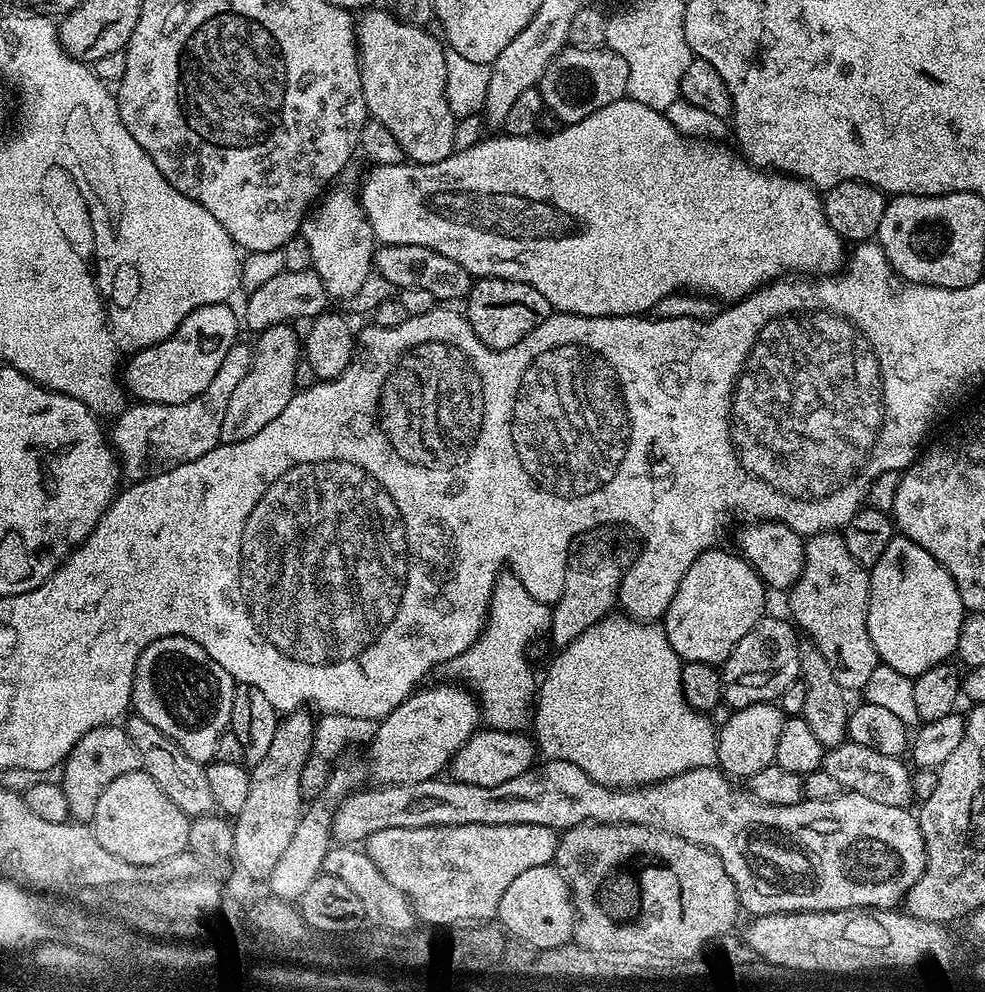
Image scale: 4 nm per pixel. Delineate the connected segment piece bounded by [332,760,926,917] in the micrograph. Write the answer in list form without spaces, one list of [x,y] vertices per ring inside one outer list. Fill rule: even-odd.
[[[548,760],[545,763],[545,768],[541,770],[537,776],[532,776],[525,774],[523,776],[519,776],[518,778],[510,778],[510,782],[502,782],[502,786],[490,786],[489,788],[483,788],[482,786],[470,786],[469,784],[464,784],[461,780],[454,780],[451,778],[437,778],[434,780],[427,780],[426,782],[414,782],[413,784],[390,784],[387,786],[376,786],[373,787],[373,792],[359,792],[359,790],[353,791],[351,795],[347,798],[341,799],[339,801],[340,804],[335,805],[334,811],[332,812],[332,839],[336,844],[347,844],[349,846],[359,845],[361,842],[367,841],[368,837],[372,835],[372,833],[377,832],[378,830],[386,830],[387,828],[424,828],[430,825],[444,825],[444,826],[466,826],[467,824],[485,824],[486,826],[506,826],[507,824],[529,824],[530,826],[546,826],[547,828],[551,828],[553,830],[563,830],[566,828],[573,828],[574,826],[578,826],[579,824],[641,824],[642,826],[646,826],[647,828],[657,828],[659,832],[669,832],[670,834],[674,834],[678,838],[686,838],[690,842],[694,842],[698,846],[702,846],[703,848],[710,848],[713,852],[715,852],[716,857],[722,862],[722,866],[726,870],[726,874],[730,874],[730,878],[734,882],[734,886],[736,887],[736,893],[738,894],[738,898],[740,899],[741,909],[746,913],[752,912],[751,915],[753,917],[757,916],[769,916],[770,914],[778,914],[779,912],[833,912],[834,910],[846,910],[847,908],[867,908],[869,910],[892,910],[897,907],[896,903],[903,901],[905,897],[908,895],[908,891],[912,889],[914,884],[918,882],[918,878],[922,878],[922,874],[924,873],[924,867],[926,866],[926,850],[924,849],[924,839],[922,838],[922,830],[920,829],[919,819],[915,815],[911,816],[911,811],[908,808],[899,808],[898,806],[882,806],[882,802],[874,802],[870,798],[862,798],[862,794],[854,794],[853,792],[844,792],[843,794],[836,796],[832,800],[801,800],[800,803],[795,804],[794,806],[778,806],[777,804],[758,804],[755,800],[752,799],[751,795],[745,794],[743,791],[735,792],[734,789],[731,788],[728,783],[730,783],[729,777],[725,775],[723,771],[719,767],[713,766],[710,768],[695,768],[694,770],[690,770],[689,772],[683,772],[682,774],[678,774],[677,776],[672,776],[668,780],[660,780],[656,784],[646,784],[642,788],[621,788],[619,790],[615,788],[607,788],[606,786],[602,786],[601,784],[595,784],[590,777],[587,776],[585,772],[582,770],[578,770],[578,766],[574,766],[570,762],[562,762],[561,760]]]

